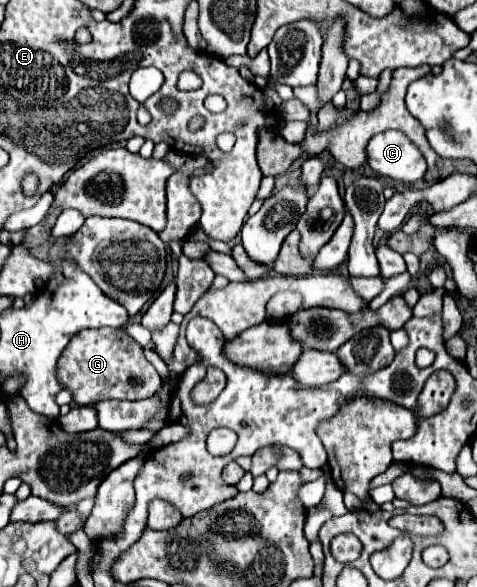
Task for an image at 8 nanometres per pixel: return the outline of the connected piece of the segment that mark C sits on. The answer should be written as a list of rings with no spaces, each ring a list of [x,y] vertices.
[[[395,129],[371,137],[367,143],[367,163],[375,173],[403,183],[421,181],[427,173],[425,157],[417,145]]]

